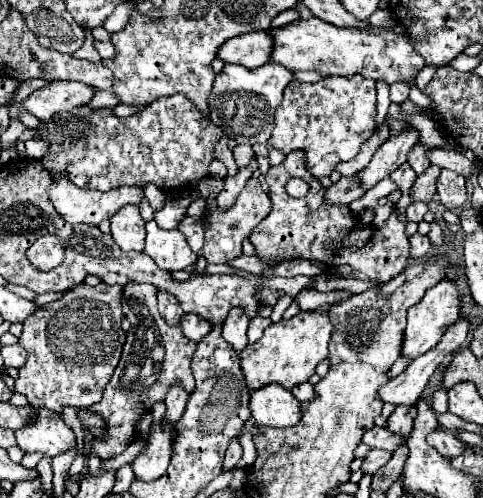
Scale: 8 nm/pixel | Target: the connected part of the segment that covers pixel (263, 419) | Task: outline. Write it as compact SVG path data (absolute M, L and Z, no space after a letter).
M269 384L253 392L249 408L257 426L289 428L301 422L301 402L279 384Z

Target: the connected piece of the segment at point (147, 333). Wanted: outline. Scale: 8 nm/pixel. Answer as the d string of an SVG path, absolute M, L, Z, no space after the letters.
M129 282L123 286L125 300L123 300L123 312L127 320L131 322L131 330L127 332L121 364L117 364L105 394L99 404L93 404L89 410L101 414L107 422L107 432L99 440L95 438L91 444L91 450L83 448L83 454L89 452L97 454L99 458L109 458L121 454L137 436L137 424L139 420L153 412L153 406L165 400L165 394L173 384L187 388L187 392L193 392L195 378L191 372L191 356L195 352L193 340L185 338L181 332L181 326L167 326L165 320L157 312L157 298L155 298L155 286L151 284L139 284Z

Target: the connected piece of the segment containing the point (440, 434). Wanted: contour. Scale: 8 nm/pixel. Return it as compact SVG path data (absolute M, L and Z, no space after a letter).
M435 428L433 432L429 432L427 442L429 442L441 456L445 456L445 458L459 456L459 454L465 450L465 444L459 442L453 432L443 430L443 428Z

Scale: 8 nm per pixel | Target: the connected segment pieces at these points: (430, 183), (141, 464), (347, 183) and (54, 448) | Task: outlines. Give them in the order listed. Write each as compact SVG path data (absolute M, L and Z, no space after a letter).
M429 166L427 172L417 176L417 180L415 180L415 184L413 184L411 192L409 192L411 202L425 202L425 204L429 204L433 200L433 196L435 196L435 182L439 178L439 172L441 172L441 168Z
M165 422L151 428L151 436L147 438L147 446L137 456L137 460L131 464L137 480L151 482L151 480L159 480L165 474L169 460L171 460L171 452L173 452L171 430L173 428L167 426Z
M353 176L349 178L341 178L339 182L331 184L325 190L325 204L351 204L353 200L359 200L365 194L363 188L359 188L357 180L353 180Z
M39 410L37 420L15 432L17 444L25 454L43 454L43 456L59 456L61 452L69 452L77 448L77 438L73 430L63 422L61 414Z

